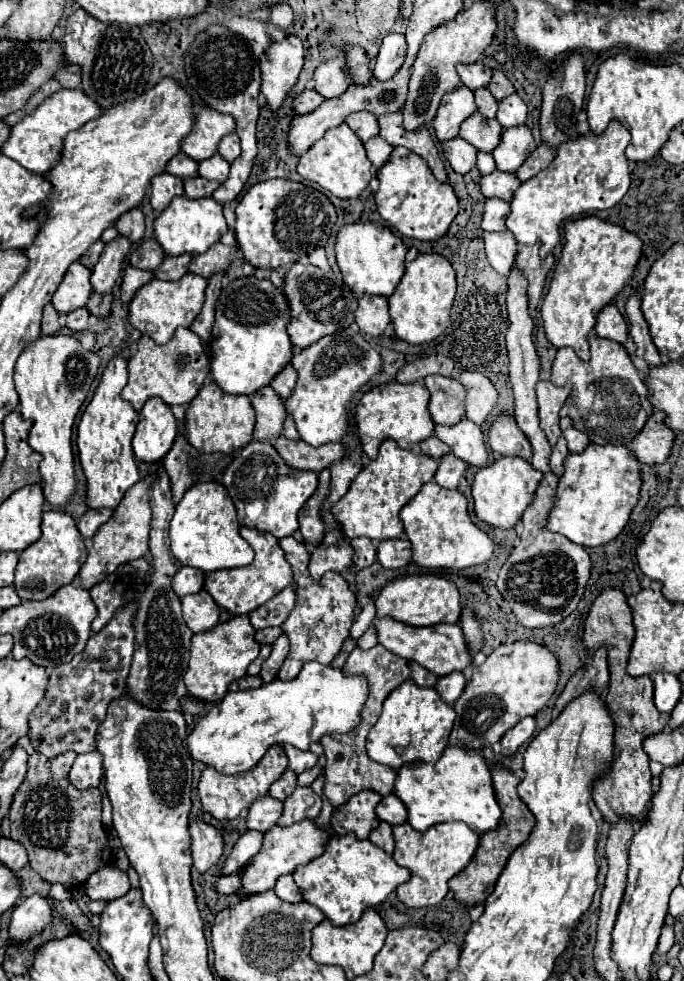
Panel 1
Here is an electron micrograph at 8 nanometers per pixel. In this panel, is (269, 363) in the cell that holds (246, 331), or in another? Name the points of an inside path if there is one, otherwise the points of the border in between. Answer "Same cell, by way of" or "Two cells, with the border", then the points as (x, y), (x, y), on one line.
Same cell, by way of (249, 352)

